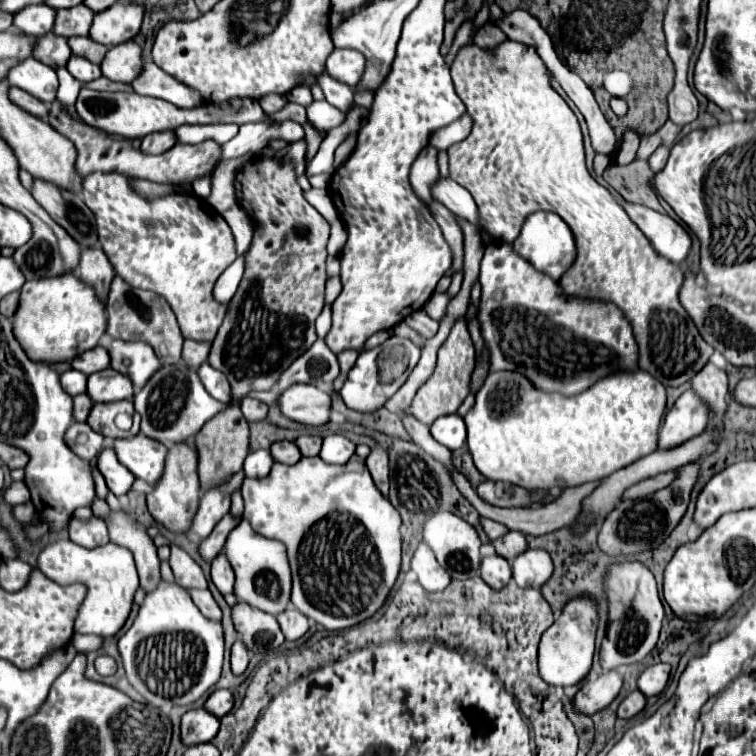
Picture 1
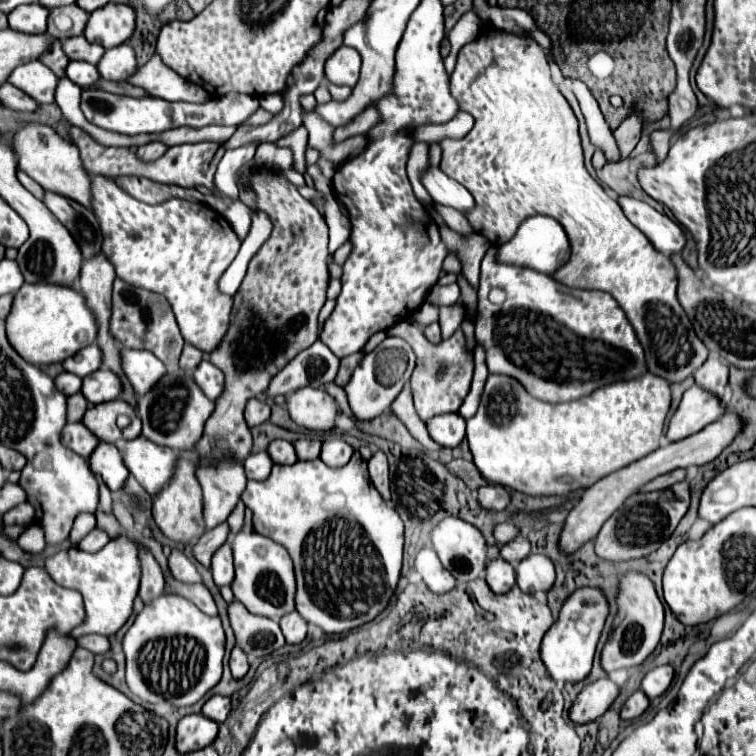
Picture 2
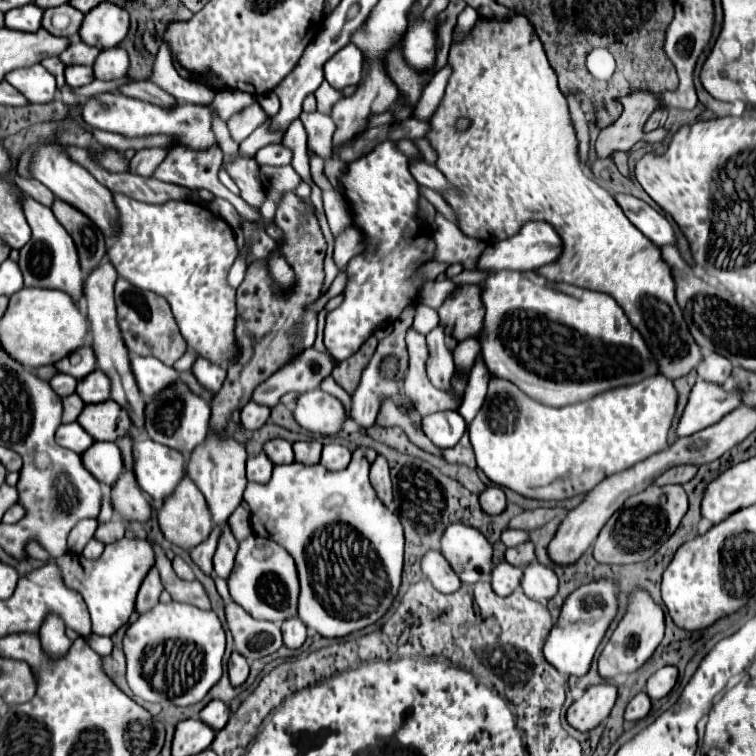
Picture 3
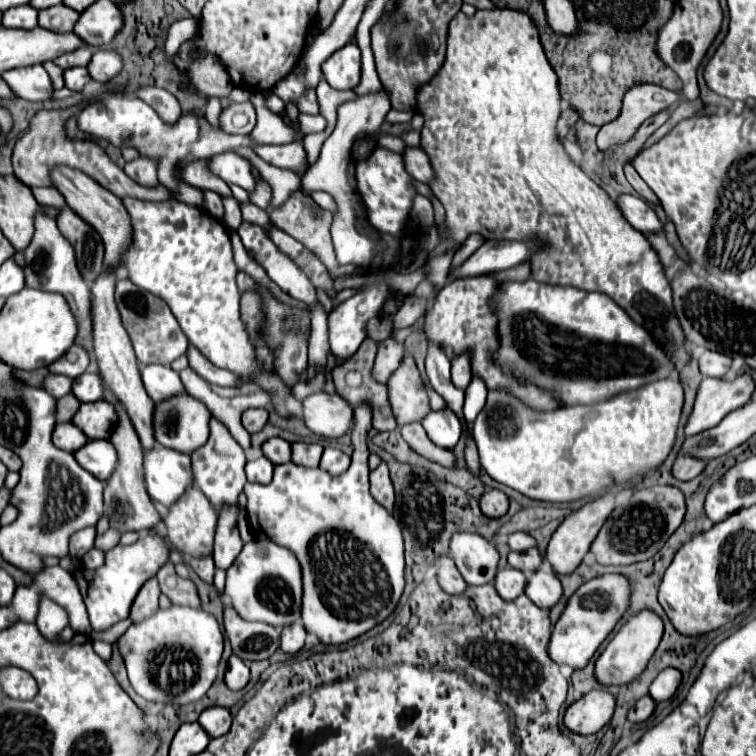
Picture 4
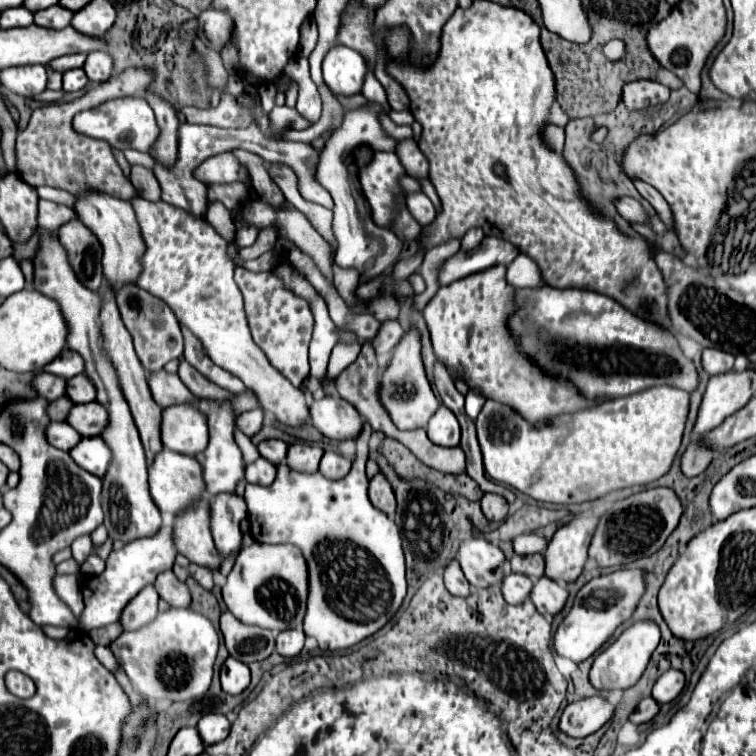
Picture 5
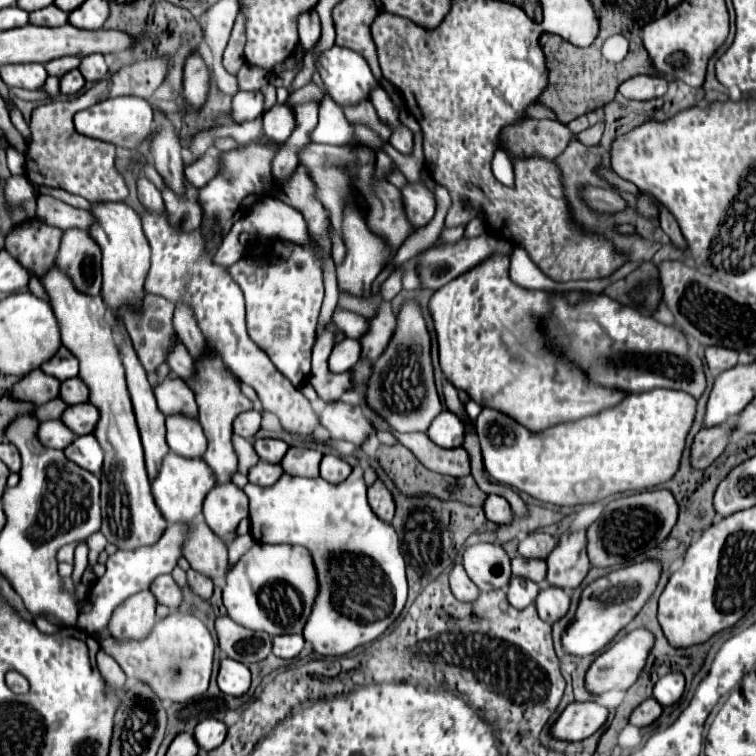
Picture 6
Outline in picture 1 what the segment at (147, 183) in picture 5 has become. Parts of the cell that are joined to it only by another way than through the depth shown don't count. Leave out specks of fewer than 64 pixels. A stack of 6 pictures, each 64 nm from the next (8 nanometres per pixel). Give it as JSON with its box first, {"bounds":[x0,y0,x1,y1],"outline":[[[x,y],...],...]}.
{"bounds":[142,130,176,154],"outline":[[[166,130],[166,132],[154,132],[144,136],[142,140],[142,152],[146,154],[162,154],[168,148],[172,148],[176,144],[176,132],[174,130]]]}

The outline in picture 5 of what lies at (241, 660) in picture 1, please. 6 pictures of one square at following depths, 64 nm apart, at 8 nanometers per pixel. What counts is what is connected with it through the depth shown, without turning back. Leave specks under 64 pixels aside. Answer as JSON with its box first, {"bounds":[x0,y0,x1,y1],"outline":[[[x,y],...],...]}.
{"bounds":[220,658,250,694],"outline":[[[228,658],[220,672],[222,690],[228,694],[240,694],[250,684],[250,670],[236,658]]]}

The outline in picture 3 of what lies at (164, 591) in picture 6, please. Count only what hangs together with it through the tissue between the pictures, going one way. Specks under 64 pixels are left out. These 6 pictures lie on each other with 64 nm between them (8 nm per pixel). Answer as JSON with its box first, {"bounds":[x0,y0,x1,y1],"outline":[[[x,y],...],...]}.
{"bounds":[154,542,212,610],"outline":[[[154,542],[154,552],[156,552],[156,566],[160,570],[160,576],[162,576],[162,584],[164,588],[170,592],[170,596],[178,602],[188,602],[196,608],[202,608],[202,610],[212,610],[210,606],[210,598],[204,590],[204,586],[198,582],[198,580],[192,580],[192,582],[184,582],[180,580],[174,570],[172,570],[172,564],[170,560],[166,558],[164,550]]]}

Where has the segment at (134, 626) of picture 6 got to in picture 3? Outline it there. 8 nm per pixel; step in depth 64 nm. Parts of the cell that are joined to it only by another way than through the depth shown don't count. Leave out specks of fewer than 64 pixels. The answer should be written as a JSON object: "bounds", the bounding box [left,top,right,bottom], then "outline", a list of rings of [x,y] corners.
{"bounds":[136,566,164,614],"outline":[[[152,566],[150,572],[146,574],[142,586],[140,586],[138,600],[136,600],[136,610],[142,614],[142,612],[154,608],[154,604],[158,604],[158,598],[160,598],[160,592],[162,592],[162,590],[164,590],[164,586],[162,586],[158,568]]]}

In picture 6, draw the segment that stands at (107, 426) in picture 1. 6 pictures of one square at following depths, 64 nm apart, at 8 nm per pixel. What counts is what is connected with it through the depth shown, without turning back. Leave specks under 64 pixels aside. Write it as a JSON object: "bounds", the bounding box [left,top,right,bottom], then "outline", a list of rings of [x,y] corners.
{"bounds":[62,402,100,436],"outline":[[[90,402],[68,406],[66,412],[62,414],[62,422],[78,436],[92,434],[98,420],[100,420],[100,410],[94,408],[94,404],[90,404]]]}

